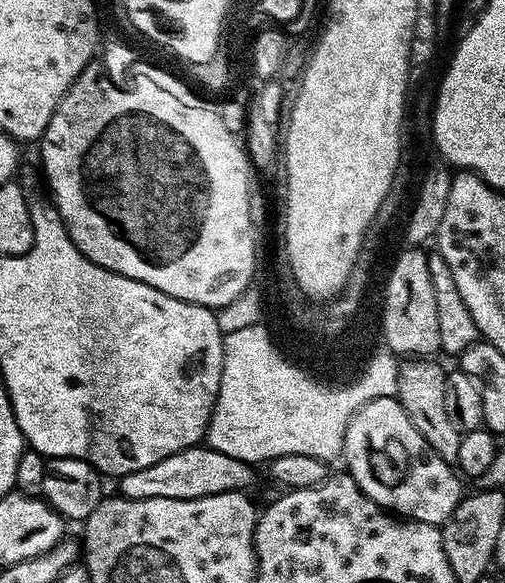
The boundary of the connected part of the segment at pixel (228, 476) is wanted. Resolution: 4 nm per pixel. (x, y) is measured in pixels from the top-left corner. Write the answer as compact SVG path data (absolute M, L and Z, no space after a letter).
M199 444L184 448L180 452L172 452L172 456L164 456L164 460L148 464L148 468L136 468L136 472L121 475L117 479L117 493L128 500L196 500L224 492L246 492L254 482L254 470L251 463L236 460L236 456L224 456L224 452L216 452L205 444Z

